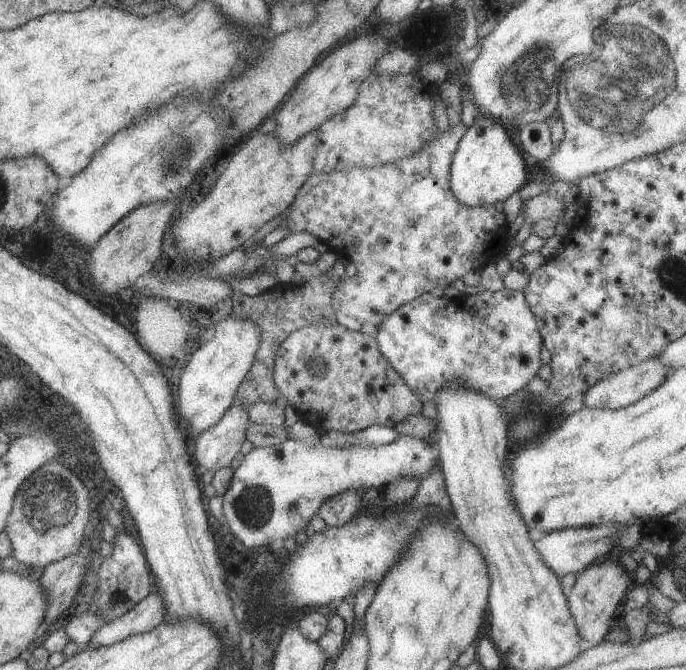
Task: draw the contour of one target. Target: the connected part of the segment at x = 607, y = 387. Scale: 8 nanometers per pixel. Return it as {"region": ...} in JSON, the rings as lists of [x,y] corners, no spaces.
{"region":[[[655,357],[629,366],[593,384],[583,394],[583,405],[597,409],[624,408],[655,390],[670,372],[670,368],[657,362]]]}

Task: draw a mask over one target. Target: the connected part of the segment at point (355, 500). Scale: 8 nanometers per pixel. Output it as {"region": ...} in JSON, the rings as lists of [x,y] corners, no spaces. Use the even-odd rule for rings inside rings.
{"region":[[[351,490],[337,494],[319,506],[317,516],[323,520],[325,525],[343,526],[343,522],[347,522],[347,518],[353,518],[355,512],[360,509],[363,493],[363,490]]]}

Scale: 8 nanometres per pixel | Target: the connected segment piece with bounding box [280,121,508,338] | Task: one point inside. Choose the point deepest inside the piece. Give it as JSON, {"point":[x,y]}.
{"point":[398,223]}

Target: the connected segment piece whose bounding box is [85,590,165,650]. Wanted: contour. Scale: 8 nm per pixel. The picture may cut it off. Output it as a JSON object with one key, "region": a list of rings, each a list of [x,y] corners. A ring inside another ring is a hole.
{"region":[[[159,590],[149,592],[143,600],[135,604],[129,612],[111,622],[103,624],[87,643],[85,648],[99,648],[99,646],[111,646],[131,634],[141,634],[151,628],[155,628],[164,620],[165,608],[163,600],[159,596]]]}

